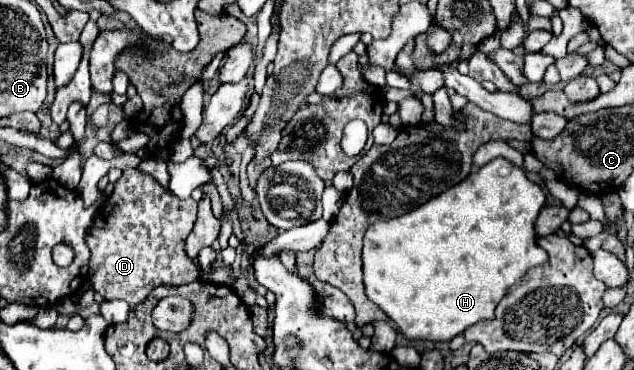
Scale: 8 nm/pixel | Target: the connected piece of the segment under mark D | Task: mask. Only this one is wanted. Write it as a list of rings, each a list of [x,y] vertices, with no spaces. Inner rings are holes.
[[[137,167],[125,169],[119,183],[115,183],[113,195],[99,209],[95,223],[87,233],[87,245],[91,249],[89,271],[91,271],[93,289],[103,299],[123,299],[129,303],[131,309],[135,309],[159,285],[165,285],[165,283],[187,285],[195,281],[199,277],[199,267],[185,253],[185,239],[193,231],[197,211],[198,203],[192,197],[180,199],[164,190],[157,179],[153,179],[149,173],[143,173]]]

